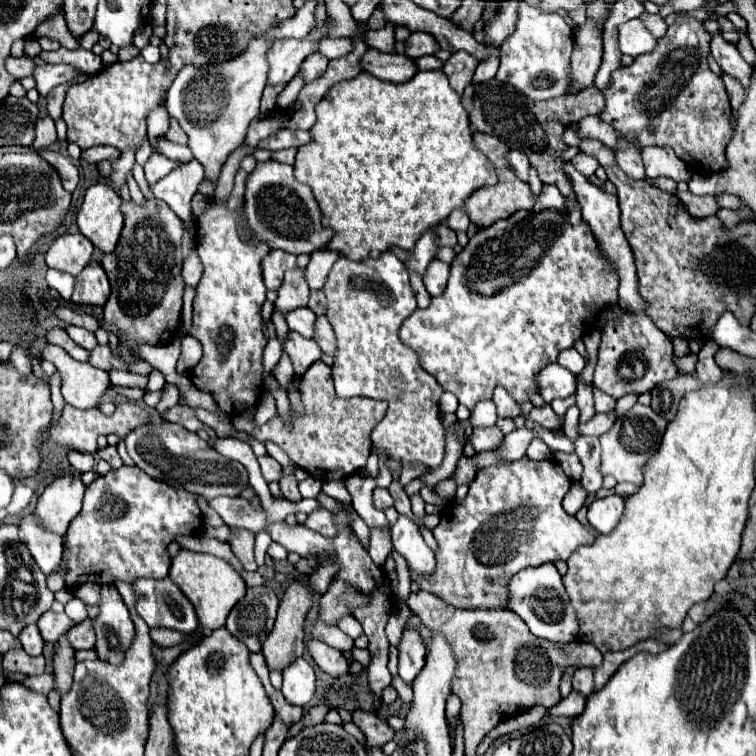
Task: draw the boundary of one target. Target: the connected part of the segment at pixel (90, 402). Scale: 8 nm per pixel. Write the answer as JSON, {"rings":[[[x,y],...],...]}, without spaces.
{"rings":[[[47,344],[41,358],[55,364],[61,372],[61,393],[67,404],[87,410],[99,404],[99,398],[109,388],[109,374],[105,370],[93,368],[89,362],[73,360],[63,348]]]}

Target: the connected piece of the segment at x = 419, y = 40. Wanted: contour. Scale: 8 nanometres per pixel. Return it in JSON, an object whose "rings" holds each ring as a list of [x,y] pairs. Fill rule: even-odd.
{"rings":[[[413,32],[405,42],[405,56],[409,58],[421,58],[425,54],[435,54],[437,50],[441,50],[439,42],[427,32]]]}

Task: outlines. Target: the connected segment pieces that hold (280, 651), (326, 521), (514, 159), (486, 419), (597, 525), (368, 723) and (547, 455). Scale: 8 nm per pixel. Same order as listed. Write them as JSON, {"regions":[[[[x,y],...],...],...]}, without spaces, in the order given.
{"regions":[[[[291,582],[285,590],[283,600],[279,602],[279,612],[277,612],[277,620],[275,620],[275,628],[271,630],[271,634],[267,636],[267,640],[263,642],[263,650],[261,654],[265,656],[267,668],[269,670],[279,670],[283,672],[293,660],[297,660],[299,656],[303,656],[305,650],[305,642],[303,642],[303,622],[305,622],[305,614],[311,608],[311,588],[307,588],[307,584],[303,582]]],[[[317,510],[317,512],[311,512],[307,522],[305,522],[309,528],[313,528],[315,532],[327,536],[327,538],[333,538],[337,536],[339,528],[335,524],[335,514],[329,512],[329,510]]],[[[511,150],[509,152],[509,164],[511,164],[513,172],[517,174],[517,178],[521,178],[523,182],[529,182],[529,168],[531,168],[531,164],[529,164],[529,160],[527,160],[527,156],[523,152]]],[[[481,400],[473,410],[469,418],[473,428],[491,428],[497,424],[497,406],[493,400]]],[[[613,494],[601,500],[595,500],[587,510],[587,520],[599,534],[609,534],[617,528],[621,516],[623,516],[623,498]]],[[[357,708],[353,712],[353,722],[363,730],[369,748],[371,746],[383,746],[385,742],[395,738],[395,730],[387,724],[387,720],[373,714],[373,712],[365,712],[365,710]]],[[[533,439],[529,444],[526,455],[536,461],[553,459],[554,451],[551,450],[542,440]]]]}

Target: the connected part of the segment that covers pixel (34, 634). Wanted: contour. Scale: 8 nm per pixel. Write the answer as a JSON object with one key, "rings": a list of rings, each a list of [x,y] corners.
{"rings":[[[37,624],[25,626],[25,628],[21,630],[21,634],[19,634],[19,640],[21,640],[23,650],[25,650],[27,654],[31,654],[31,656],[39,656],[39,654],[41,654],[41,650],[43,650],[43,638],[41,638],[41,634],[39,634]]]}

